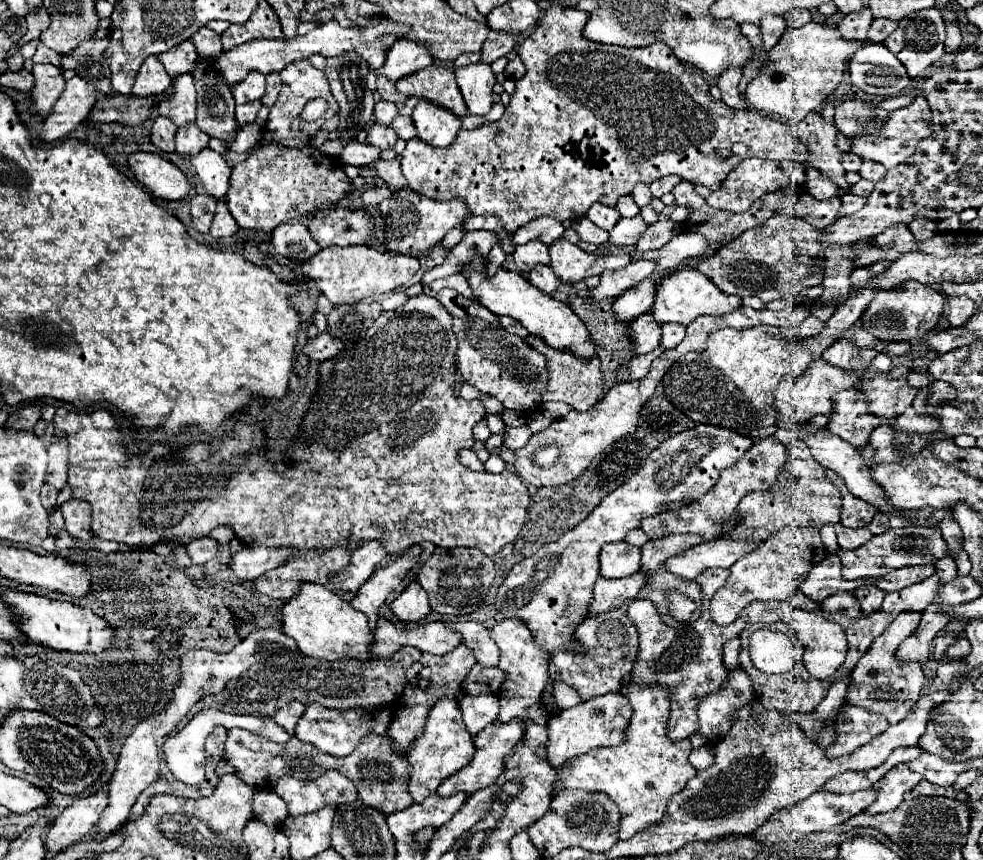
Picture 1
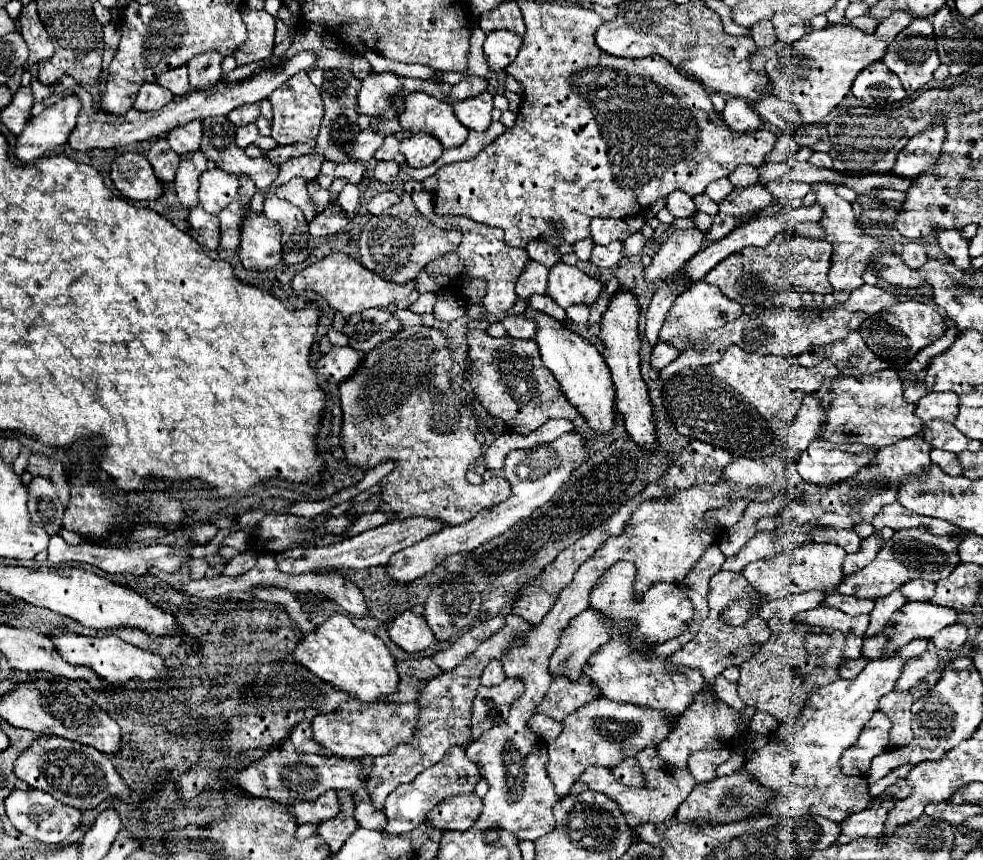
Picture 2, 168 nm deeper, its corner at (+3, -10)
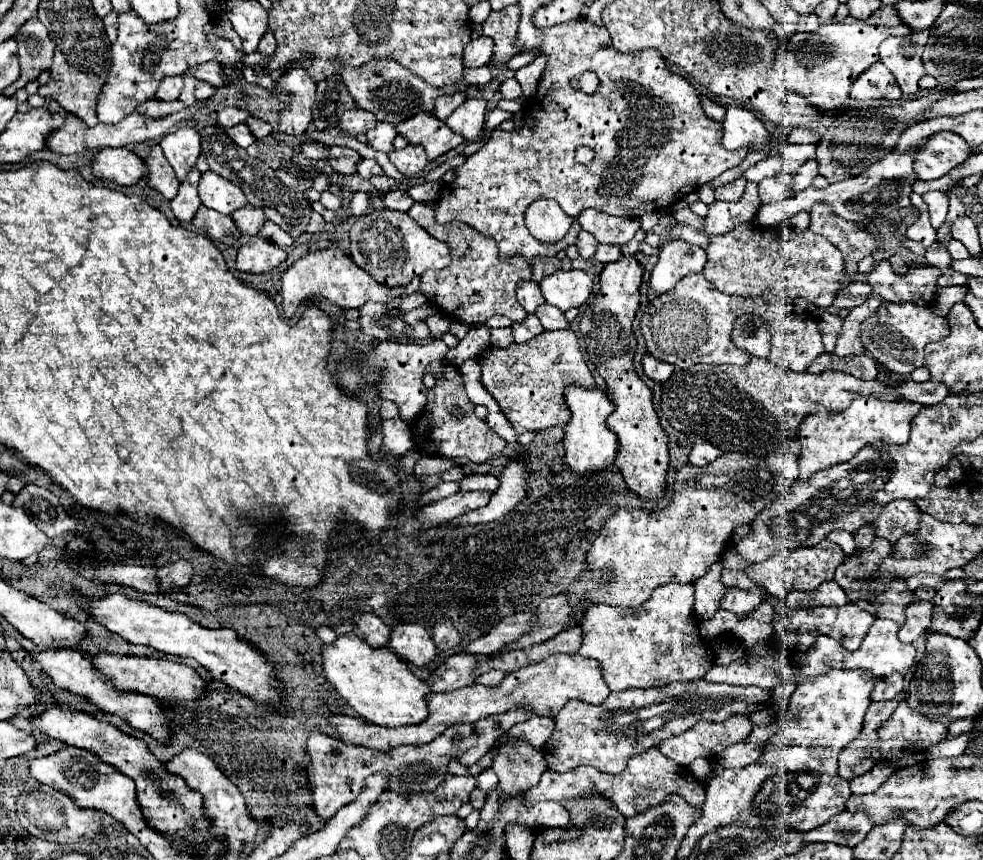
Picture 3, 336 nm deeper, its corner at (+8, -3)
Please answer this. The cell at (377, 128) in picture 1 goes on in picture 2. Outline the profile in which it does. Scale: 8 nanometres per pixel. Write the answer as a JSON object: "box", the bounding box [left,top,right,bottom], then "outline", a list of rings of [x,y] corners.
{"box":[374,161,400,183],"outline":[[[380,161],[380,163],[376,163],[374,179],[380,181],[380,183],[392,183],[392,181],[398,179],[398,173],[400,173],[400,169],[396,169],[396,163]]]}

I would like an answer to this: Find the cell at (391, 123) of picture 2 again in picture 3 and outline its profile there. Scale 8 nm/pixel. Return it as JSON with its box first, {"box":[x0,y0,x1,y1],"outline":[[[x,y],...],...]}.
{"box":[367,122,397,154],"outline":[[[377,122],[377,126],[367,132],[369,146],[373,146],[375,150],[381,150],[385,154],[389,154],[393,150],[393,138],[395,136],[397,136],[395,126],[387,124],[387,122]]]}

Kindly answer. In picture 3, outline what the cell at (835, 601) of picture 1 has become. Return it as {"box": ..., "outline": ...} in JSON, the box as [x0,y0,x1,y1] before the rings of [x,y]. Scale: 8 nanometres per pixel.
{"box":[819,604,875,650],"outline":[[[857,604],[845,606],[821,606],[819,610],[819,634],[835,638],[845,650],[857,650],[861,646],[863,634],[871,628],[875,620],[873,614]]]}

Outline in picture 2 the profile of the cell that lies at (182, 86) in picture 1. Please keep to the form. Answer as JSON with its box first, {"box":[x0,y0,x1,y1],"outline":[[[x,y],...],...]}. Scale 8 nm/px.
{"box":[168,121,202,157],"outline":[[[192,121],[188,125],[172,129],[172,133],[168,133],[168,143],[180,157],[184,157],[200,149],[200,137],[202,137],[202,123]]]}

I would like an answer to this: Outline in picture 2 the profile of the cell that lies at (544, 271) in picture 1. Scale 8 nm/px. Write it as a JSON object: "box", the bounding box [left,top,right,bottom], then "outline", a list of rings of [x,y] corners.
{"box":[528,295,566,325],"outline":[[[532,295],[528,303],[530,303],[530,307],[532,307],[534,311],[546,313],[546,315],[550,315],[552,319],[560,321],[562,325],[566,325],[566,311],[560,309],[560,307],[552,301],[552,297],[548,297],[548,295]]]}

